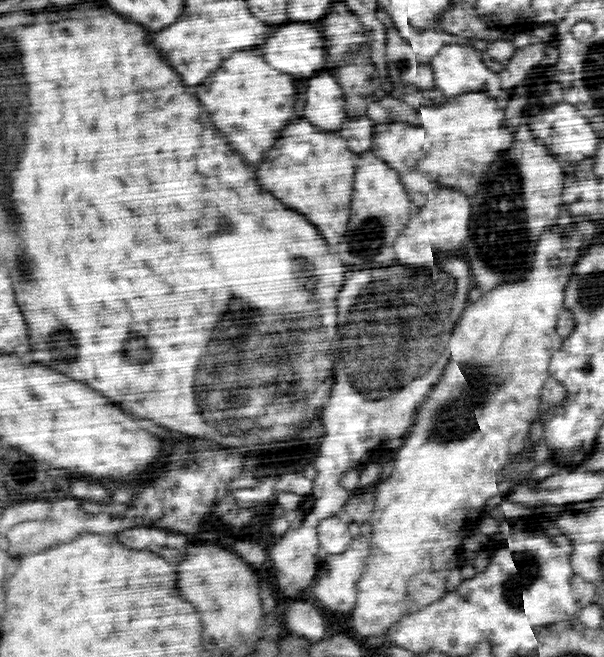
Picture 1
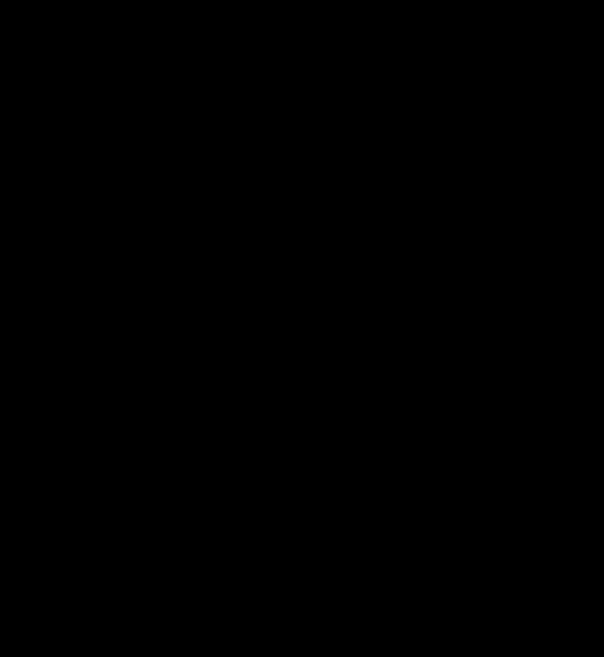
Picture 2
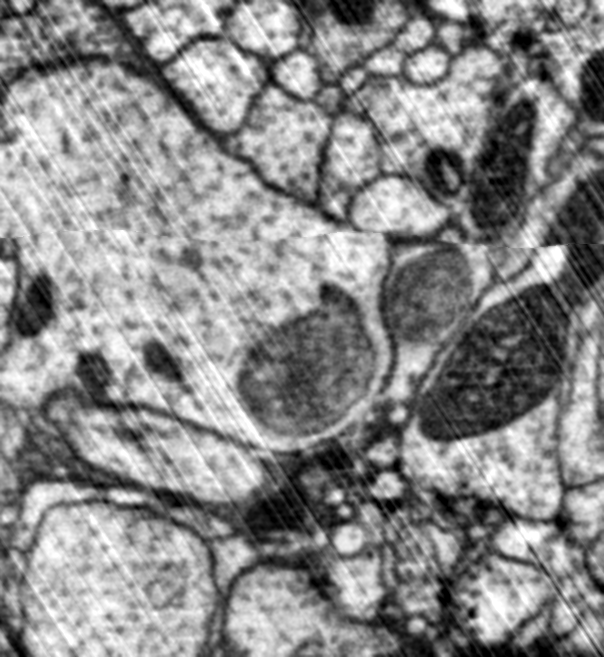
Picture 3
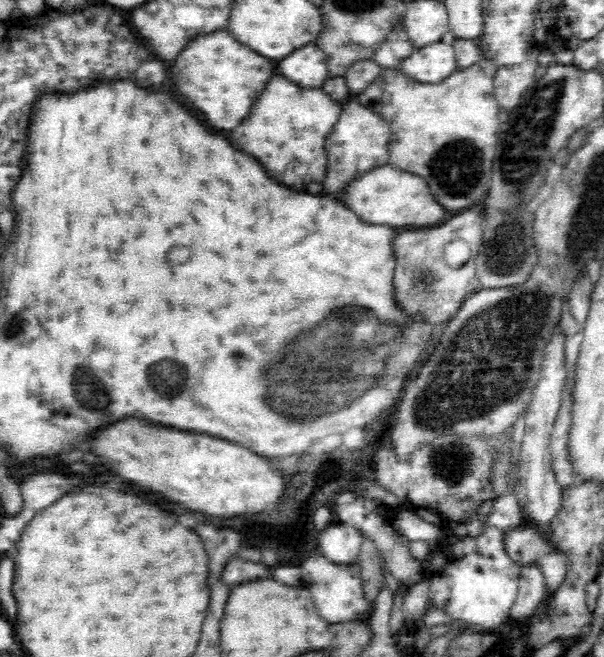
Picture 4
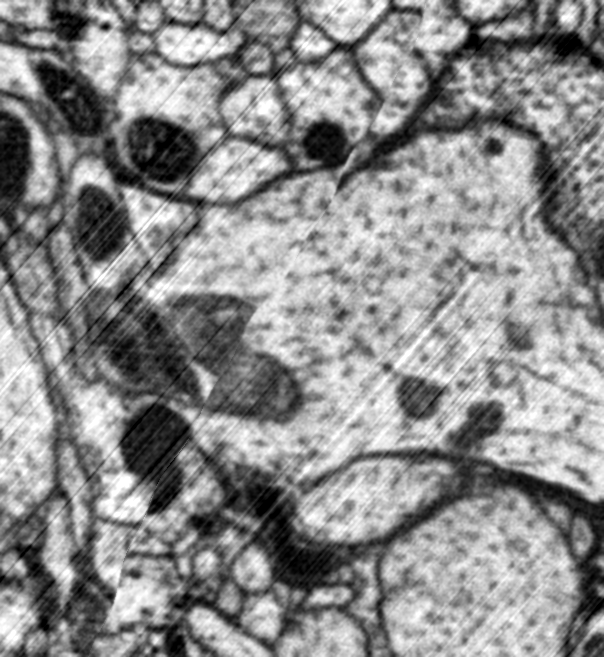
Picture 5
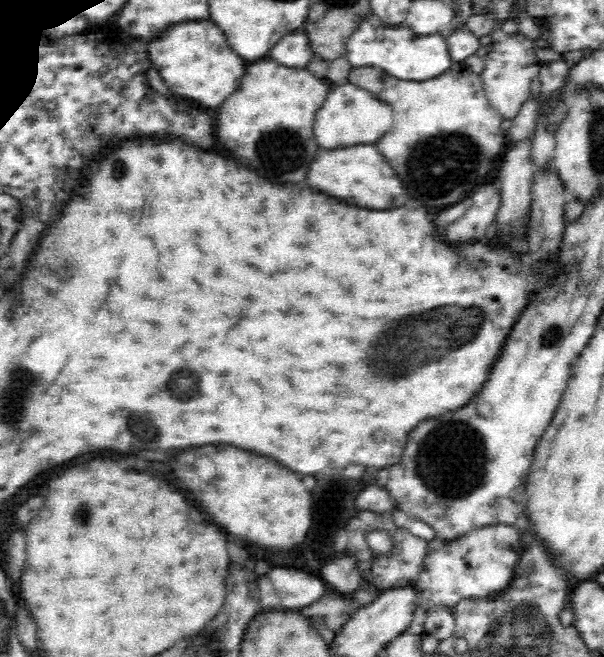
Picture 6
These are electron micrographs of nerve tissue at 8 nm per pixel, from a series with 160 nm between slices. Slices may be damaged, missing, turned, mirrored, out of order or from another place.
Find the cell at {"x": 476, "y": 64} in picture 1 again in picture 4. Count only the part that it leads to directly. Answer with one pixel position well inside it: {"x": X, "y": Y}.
{"x": 433, "y": 63}

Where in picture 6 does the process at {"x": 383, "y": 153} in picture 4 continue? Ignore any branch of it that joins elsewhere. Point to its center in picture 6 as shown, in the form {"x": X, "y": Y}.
{"x": 349, "y": 116}

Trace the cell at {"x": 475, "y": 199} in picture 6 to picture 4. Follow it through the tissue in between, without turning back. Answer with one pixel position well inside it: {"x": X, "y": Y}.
{"x": 424, "y": 282}

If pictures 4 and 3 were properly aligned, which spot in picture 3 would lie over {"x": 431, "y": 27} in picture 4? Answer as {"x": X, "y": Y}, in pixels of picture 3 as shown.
{"x": 418, "y": 26}

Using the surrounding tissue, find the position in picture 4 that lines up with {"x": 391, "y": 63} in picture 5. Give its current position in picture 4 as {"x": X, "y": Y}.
{"x": 219, "y": 79}

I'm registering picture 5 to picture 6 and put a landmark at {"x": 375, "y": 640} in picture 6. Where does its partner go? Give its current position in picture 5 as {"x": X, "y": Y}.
{"x": 221, "y": 656}

